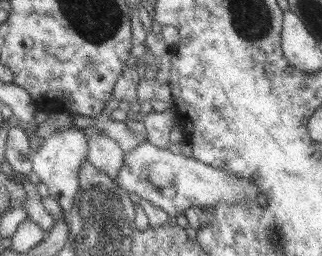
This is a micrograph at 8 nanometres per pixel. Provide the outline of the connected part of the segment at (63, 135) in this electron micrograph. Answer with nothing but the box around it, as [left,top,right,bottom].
[29,128,88,214]

